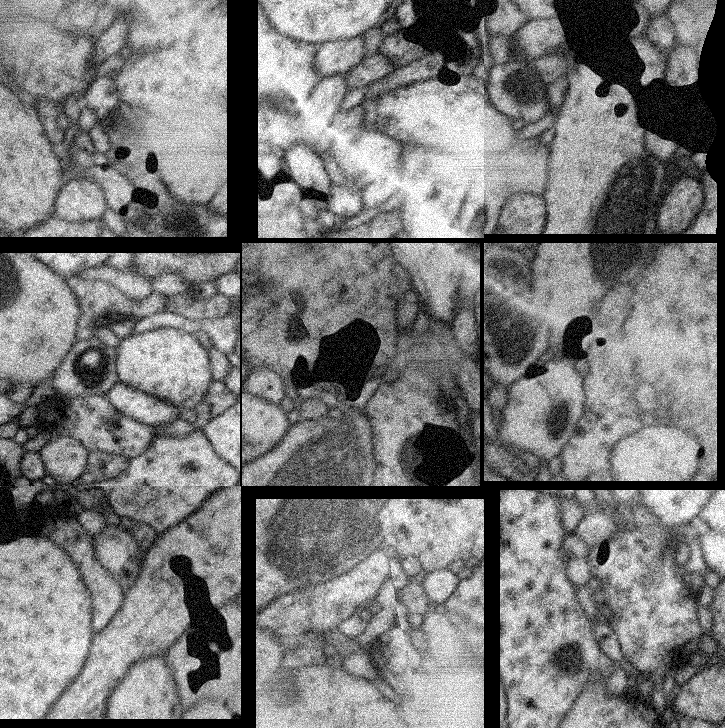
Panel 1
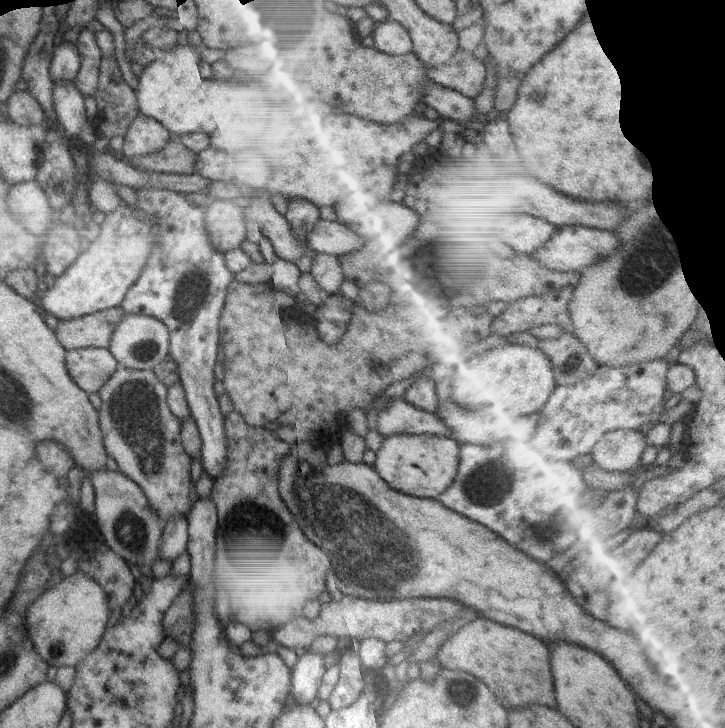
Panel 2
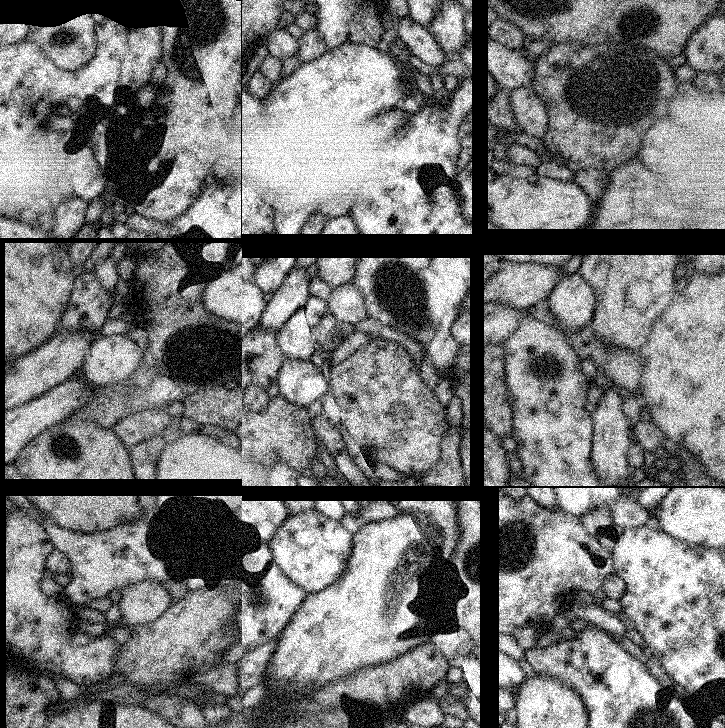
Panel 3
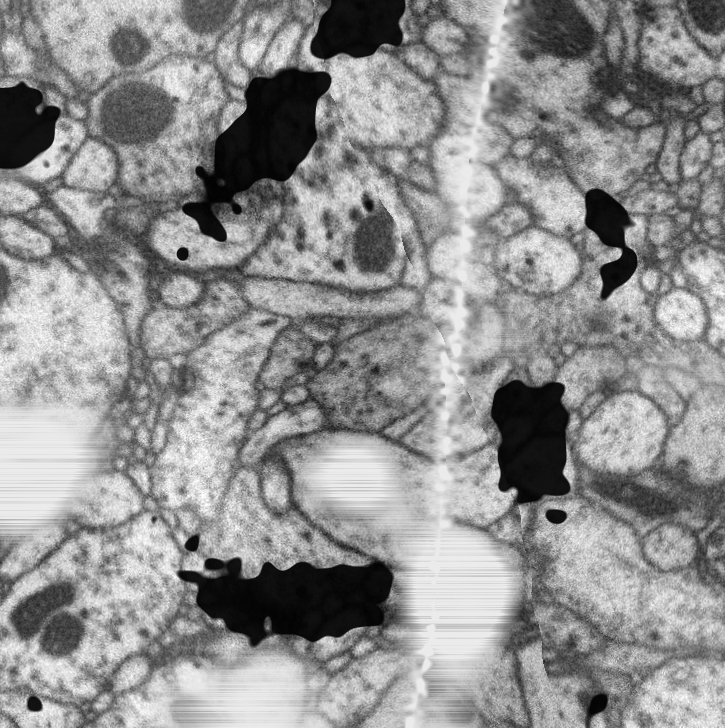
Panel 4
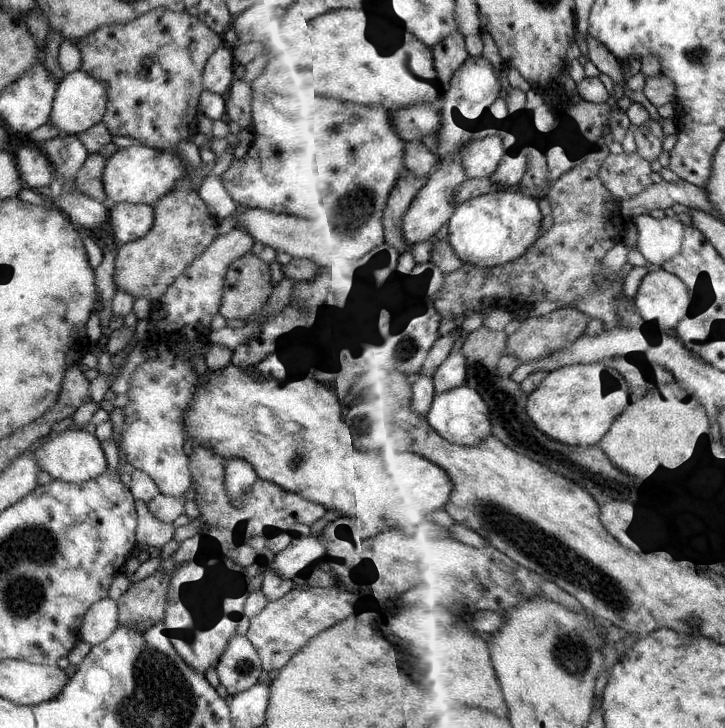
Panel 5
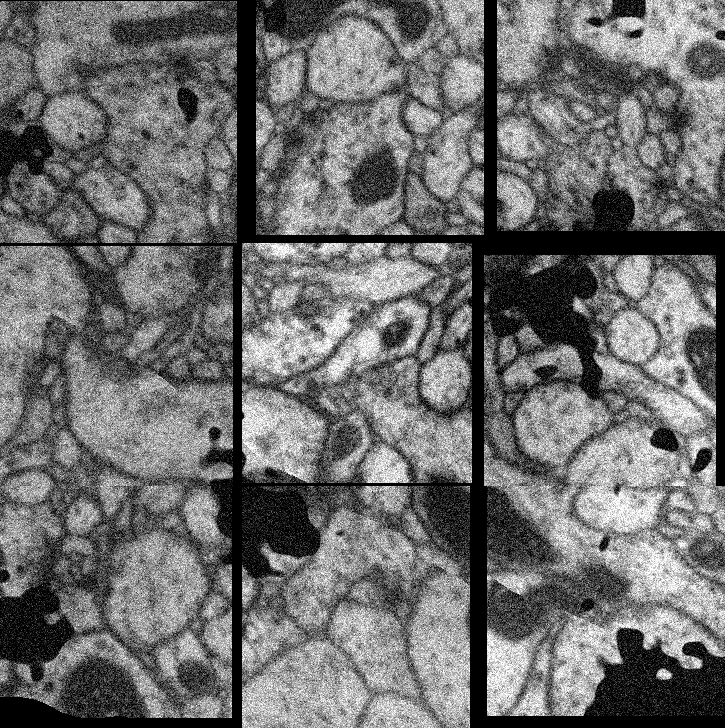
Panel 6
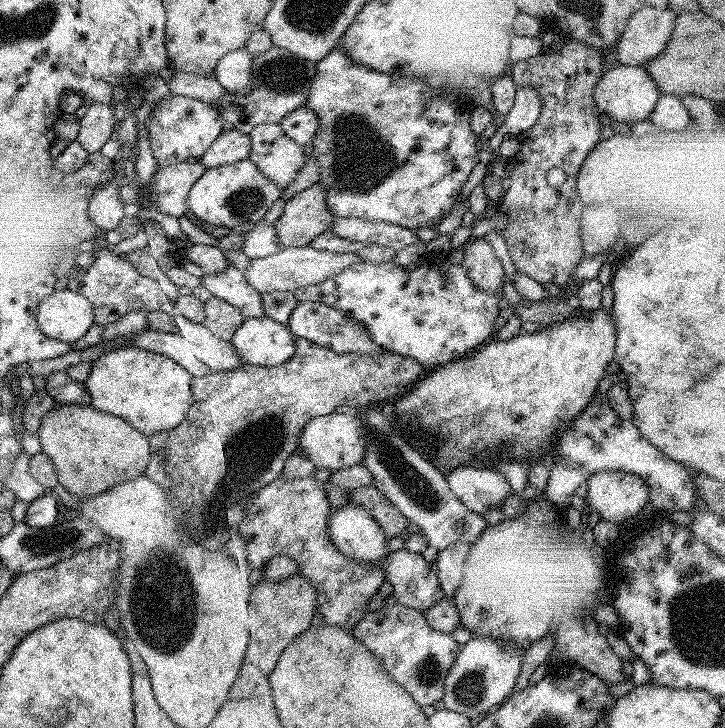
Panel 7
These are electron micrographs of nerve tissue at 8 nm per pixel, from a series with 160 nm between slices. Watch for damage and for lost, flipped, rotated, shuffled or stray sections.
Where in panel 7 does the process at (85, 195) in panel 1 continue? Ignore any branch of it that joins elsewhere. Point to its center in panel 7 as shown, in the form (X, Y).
(66, 316)

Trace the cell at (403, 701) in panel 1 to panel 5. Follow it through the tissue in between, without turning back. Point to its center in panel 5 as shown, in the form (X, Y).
(239, 669)

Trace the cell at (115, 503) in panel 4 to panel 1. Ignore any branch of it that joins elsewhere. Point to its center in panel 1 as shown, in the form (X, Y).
(651, 467)

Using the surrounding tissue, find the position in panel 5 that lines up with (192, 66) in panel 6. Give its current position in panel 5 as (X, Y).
(181, 21)

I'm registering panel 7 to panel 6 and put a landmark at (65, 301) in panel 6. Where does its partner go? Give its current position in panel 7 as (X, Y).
(633, 290)

